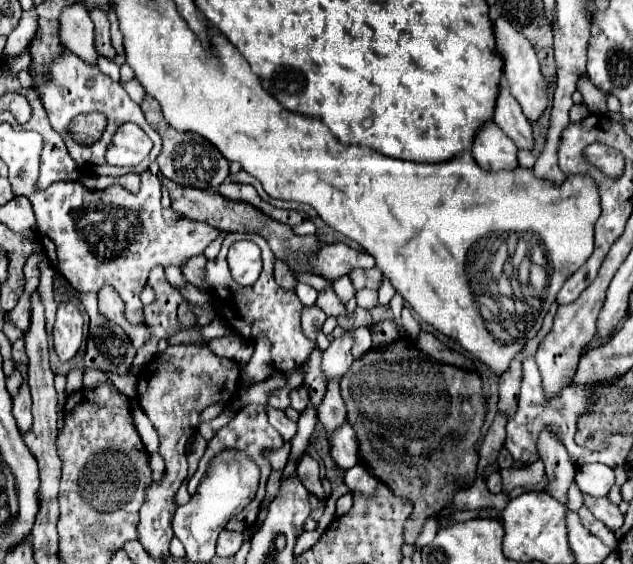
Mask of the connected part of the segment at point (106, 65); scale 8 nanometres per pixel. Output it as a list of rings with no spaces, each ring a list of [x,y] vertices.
[[[98,55],[98,67],[100,67],[100,71],[102,71],[102,73],[110,75],[110,77],[112,77],[112,81],[120,81],[120,67],[118,67],[114,61],[104,59],[102,55]]]

